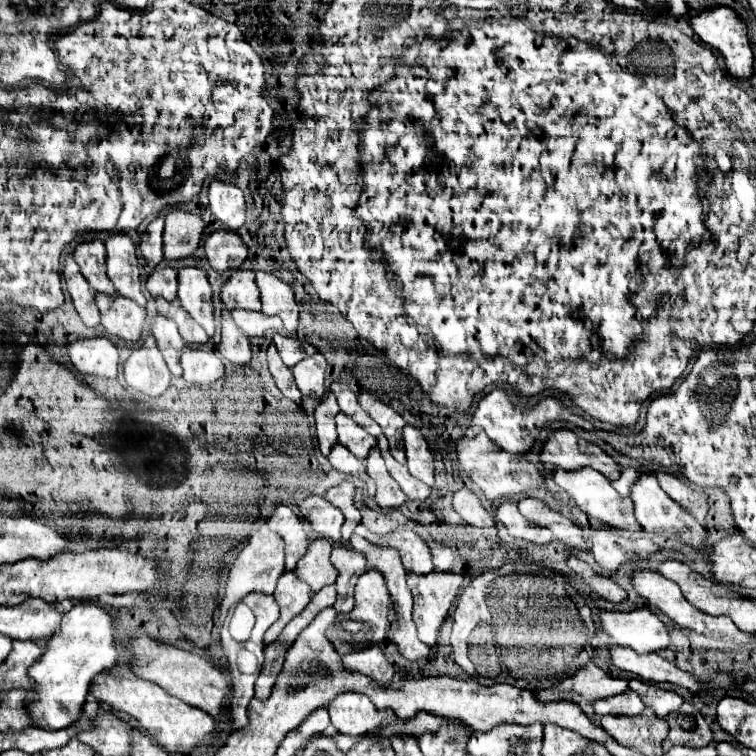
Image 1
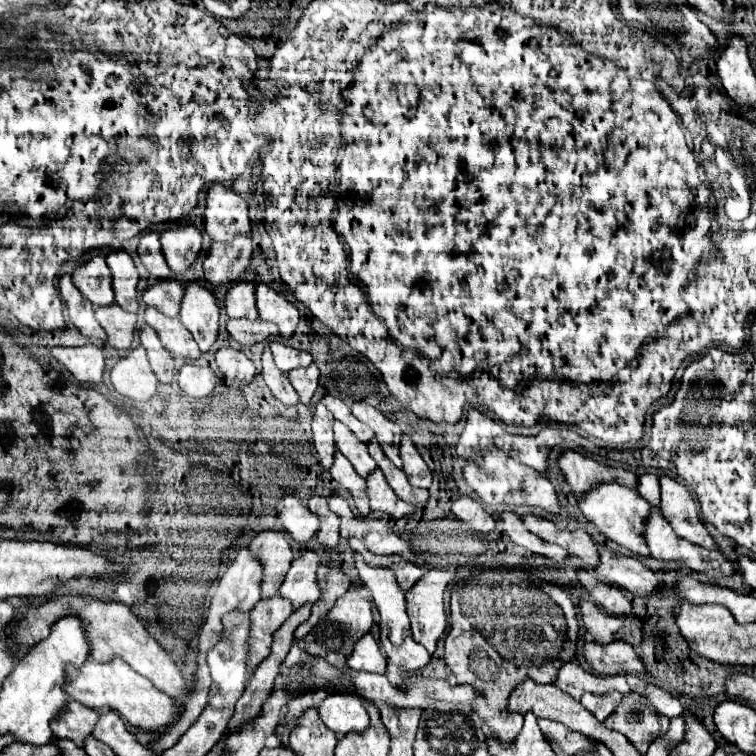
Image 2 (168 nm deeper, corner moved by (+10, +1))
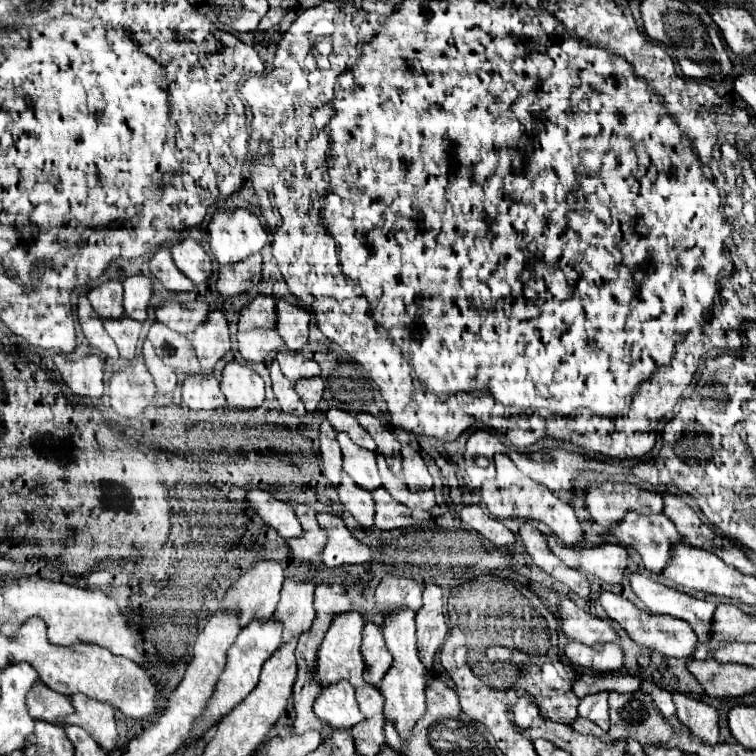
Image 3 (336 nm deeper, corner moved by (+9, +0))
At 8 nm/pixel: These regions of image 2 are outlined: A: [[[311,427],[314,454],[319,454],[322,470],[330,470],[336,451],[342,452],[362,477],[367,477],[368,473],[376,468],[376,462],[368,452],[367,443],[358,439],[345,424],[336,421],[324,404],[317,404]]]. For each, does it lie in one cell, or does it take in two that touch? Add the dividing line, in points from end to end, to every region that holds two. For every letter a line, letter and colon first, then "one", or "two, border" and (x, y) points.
A: two, border (335, 420), (332, 424), (332, 432), (336, 450)

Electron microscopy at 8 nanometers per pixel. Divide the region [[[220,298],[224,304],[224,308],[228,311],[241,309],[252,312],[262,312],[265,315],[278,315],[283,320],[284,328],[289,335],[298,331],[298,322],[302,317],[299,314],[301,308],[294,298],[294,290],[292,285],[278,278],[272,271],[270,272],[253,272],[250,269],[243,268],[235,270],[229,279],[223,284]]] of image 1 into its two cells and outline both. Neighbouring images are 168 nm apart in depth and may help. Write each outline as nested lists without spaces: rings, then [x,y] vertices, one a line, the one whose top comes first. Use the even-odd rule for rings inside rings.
[[[247,268],[235,270],[222,287],[220,298],[228,311],[241,309],[262,312],[256,272]]]
[[[272,271],[256,272],[256,284],[260,290],[262,313],[267,316],[278,315],[288,334],[296,333],[302,313],[299,314],[301,307],[295,301],[292,285],[278,278]]]

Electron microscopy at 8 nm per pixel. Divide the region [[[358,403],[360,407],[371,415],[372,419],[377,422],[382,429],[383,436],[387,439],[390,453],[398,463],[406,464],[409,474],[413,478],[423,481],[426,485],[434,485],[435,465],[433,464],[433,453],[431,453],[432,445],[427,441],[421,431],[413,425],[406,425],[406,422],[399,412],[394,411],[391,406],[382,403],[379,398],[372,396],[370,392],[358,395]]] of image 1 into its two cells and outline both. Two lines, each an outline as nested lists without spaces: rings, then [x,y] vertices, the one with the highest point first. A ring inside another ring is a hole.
[[[370,392],[358,395],[360,407],[371,415],[382,429],[383,436],[387,439],[390,453],[398,463],[406,464],[406,454],[403,443],[403,428],[406,422],[399,412],[391,406],[382,403],[379,398],[372,396]]]
[[[413,425],[403,428],[403,443],[406,454],[406,466],[413,478],[423,481],[426,485],[434,485],[435,465],[433,464],[432,445],[427,441],[421,431]]]

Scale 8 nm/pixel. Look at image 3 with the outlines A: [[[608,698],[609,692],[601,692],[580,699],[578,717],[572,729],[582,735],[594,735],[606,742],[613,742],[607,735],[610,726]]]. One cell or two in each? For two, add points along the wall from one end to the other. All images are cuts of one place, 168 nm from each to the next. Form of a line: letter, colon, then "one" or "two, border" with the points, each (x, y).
A: two, border (578, 716), (589, 720), (606, 732)

